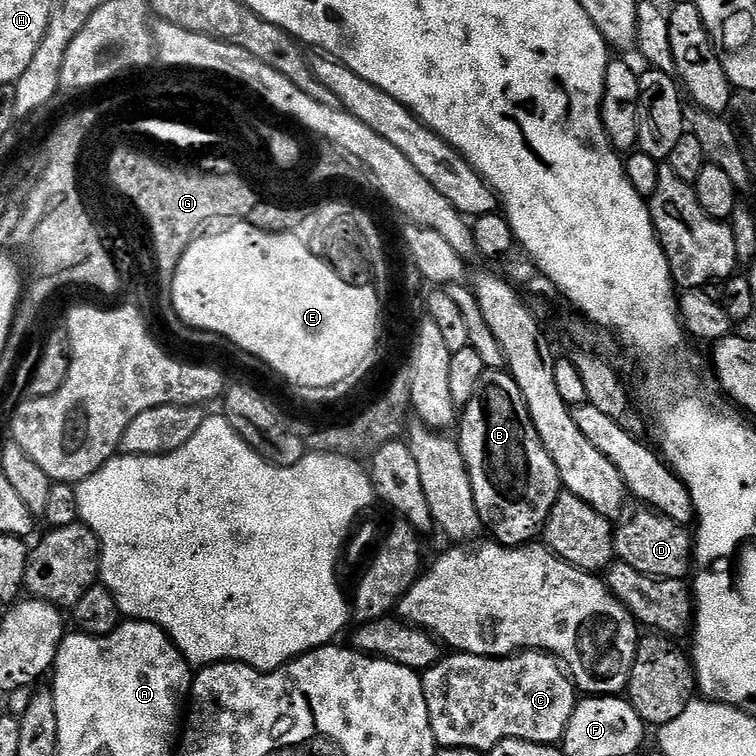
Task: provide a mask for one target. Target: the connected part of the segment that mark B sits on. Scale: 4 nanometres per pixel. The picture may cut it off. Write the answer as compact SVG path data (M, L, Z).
M486 370L478 382L478 390L474 390L474 398L462 409L459 428L458 443L487 535L505 548L518 548L535 541L548 521L562 485L554 458L546 454L534 422L530 422L530 410L526 410L518 382L507 371Z

